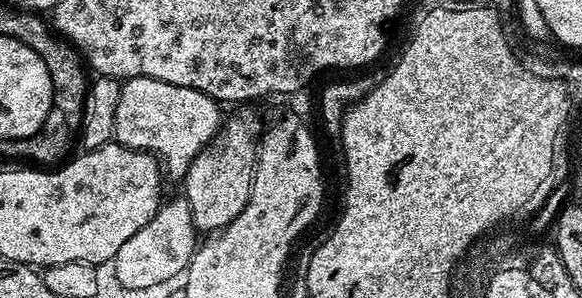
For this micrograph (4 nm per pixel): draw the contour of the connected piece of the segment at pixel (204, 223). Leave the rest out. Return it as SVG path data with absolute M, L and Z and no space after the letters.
M238 107L234 114L227 116L223 120L221 129L218 130L218 136L202 150L202 153L196 157L190 164L184 178L184 196L190 210L192 211L192 223L199 234L213 235L219 229L228 227L232 219L244 211L244 207L250 198L250 184L254 181L254 163L258 156L258 147L260 138L264 132L264 121L258 118L258 113L254 107Z

